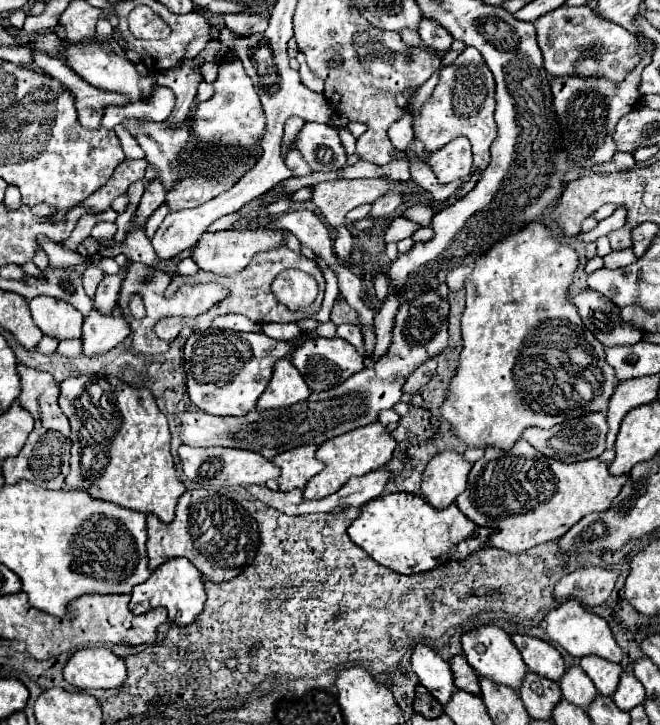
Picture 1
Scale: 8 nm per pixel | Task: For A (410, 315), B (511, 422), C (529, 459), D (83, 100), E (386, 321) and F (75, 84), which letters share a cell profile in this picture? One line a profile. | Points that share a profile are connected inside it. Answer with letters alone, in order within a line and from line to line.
A
B
C
D F
E

